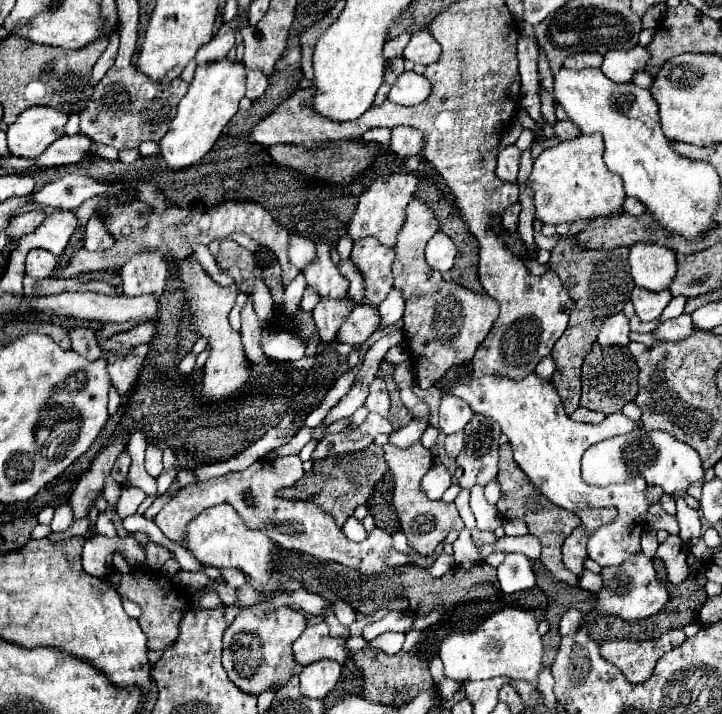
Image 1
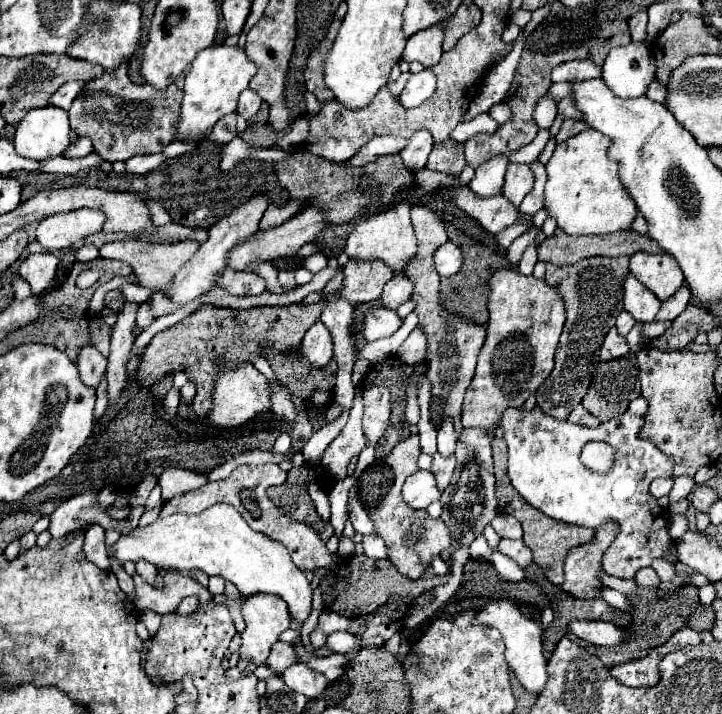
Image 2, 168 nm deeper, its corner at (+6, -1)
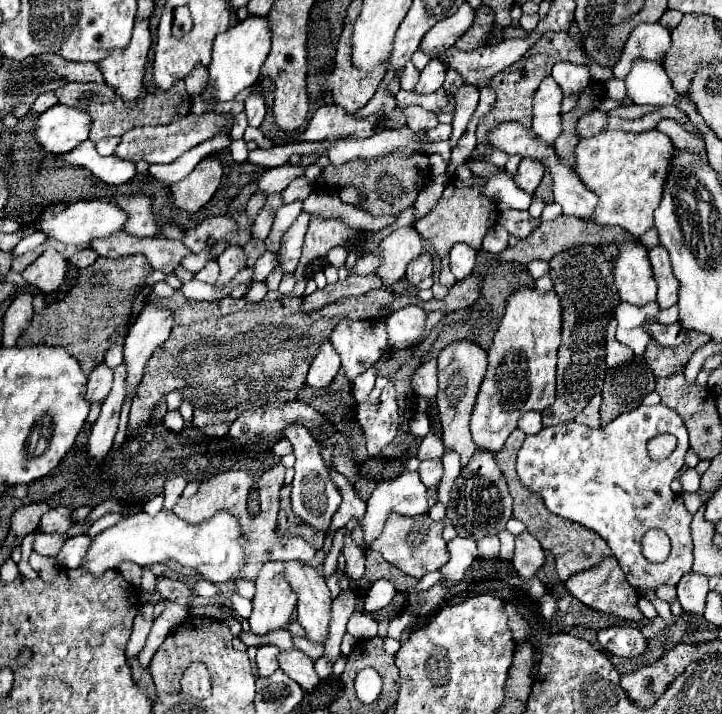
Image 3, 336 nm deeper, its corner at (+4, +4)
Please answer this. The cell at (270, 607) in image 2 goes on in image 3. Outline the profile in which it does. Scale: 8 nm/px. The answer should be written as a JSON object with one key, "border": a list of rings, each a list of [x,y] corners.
{"border":[[[269,561],[259,571],[255,581],[257,593],[253,597],[253,613],[249,617],[251,631],[265,635],[273,629],[283,629],[297,605],[297,595],[283,579],[283,561]]]}

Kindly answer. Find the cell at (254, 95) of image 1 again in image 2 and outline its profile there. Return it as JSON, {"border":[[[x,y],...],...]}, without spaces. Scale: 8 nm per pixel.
{"border":[[[247,88],[247,90],[243,90],[241,96],[239,96],[237,112],[239,112],[245,120],[249,120],[249,118],[253,118],[253,116],[257,114],[261,102],[263,102],[263,100],[257,96],[257,92],[253,92],[251,88]]]}

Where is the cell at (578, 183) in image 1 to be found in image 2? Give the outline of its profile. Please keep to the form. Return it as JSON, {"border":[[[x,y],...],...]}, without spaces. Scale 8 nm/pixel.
{"border":[[[587,128],[585,132],[573,136],[571,140],[557,144],[547,168],[547,194],[545,194],[545,212],[557,222],[557,228],[569,234],[607,234],[617,230],[627,230],[637,216],[637,206],[627,194],[617,176],[617,164],[607,158],[609,138],[597,130]]]}

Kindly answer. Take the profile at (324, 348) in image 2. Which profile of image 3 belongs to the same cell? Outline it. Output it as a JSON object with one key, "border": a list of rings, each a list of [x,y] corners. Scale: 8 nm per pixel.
{"border":[[[325,341],[321,345],[321,351],[317,353],[317,357],[313,359],[313,363],[309,367],[307,385],[315,387],[315,389],[327,389],[333,383],[339,367],[341,367],[341,361],[339,361],[337,351],[333,349],[333,345],[329,341]]]}

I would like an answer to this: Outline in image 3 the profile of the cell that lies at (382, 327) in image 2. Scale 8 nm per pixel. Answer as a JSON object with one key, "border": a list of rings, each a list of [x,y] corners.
{"border":[[[409,305],[393,315],[387,317],[387,333],[389,333],[389,347],[407,349],[421,341],[425,333],[427,311],[419,305]]]}

